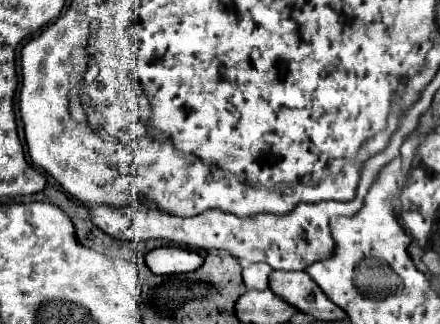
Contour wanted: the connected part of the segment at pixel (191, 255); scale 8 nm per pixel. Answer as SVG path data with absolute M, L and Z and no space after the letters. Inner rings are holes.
M155 248L147 256L147 266L153 274L185 274L203 264L203 256L185 248Z

